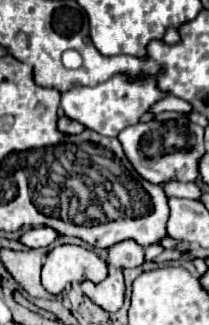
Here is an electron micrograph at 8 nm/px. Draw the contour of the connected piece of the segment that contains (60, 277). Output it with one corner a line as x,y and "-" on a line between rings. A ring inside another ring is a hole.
58,245
48,253
48,261
42,267
42,285
46,287
48,293
58,295
58,291
62,291
58,287
60,285
64,287
64,283
72,283
72,281
80,283
80,281
86,281
86,279
100,283
100,281
106,279
106,275
108,275
108,265
94,251
80,247
80,245

